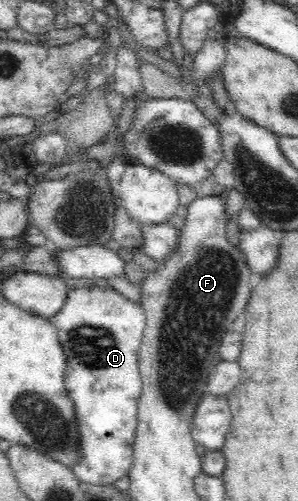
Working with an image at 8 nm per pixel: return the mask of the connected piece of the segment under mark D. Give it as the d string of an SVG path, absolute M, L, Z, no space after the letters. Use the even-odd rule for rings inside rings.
M83 287L70 289L58 314L48 319L56 328L58 339L66 354L64 387L73 401L78 422L79 458L72 468L75 476L87 484L111 485L127 476L133 466L133 446L138 425L138 400L142 380L138 371L138 352L142 343L146 317L141 304L127 300L115 289Z

